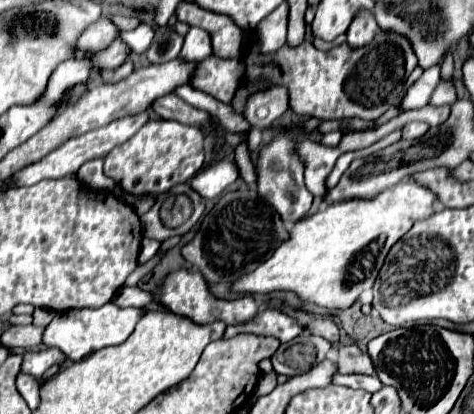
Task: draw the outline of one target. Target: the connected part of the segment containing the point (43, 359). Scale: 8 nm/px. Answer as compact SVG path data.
M55 347L33 351L33 353L25 353L21 371L33 375L33 377L41 377L53 363L61 363L63 359L65 359L63 353L59 349L55 349Z

